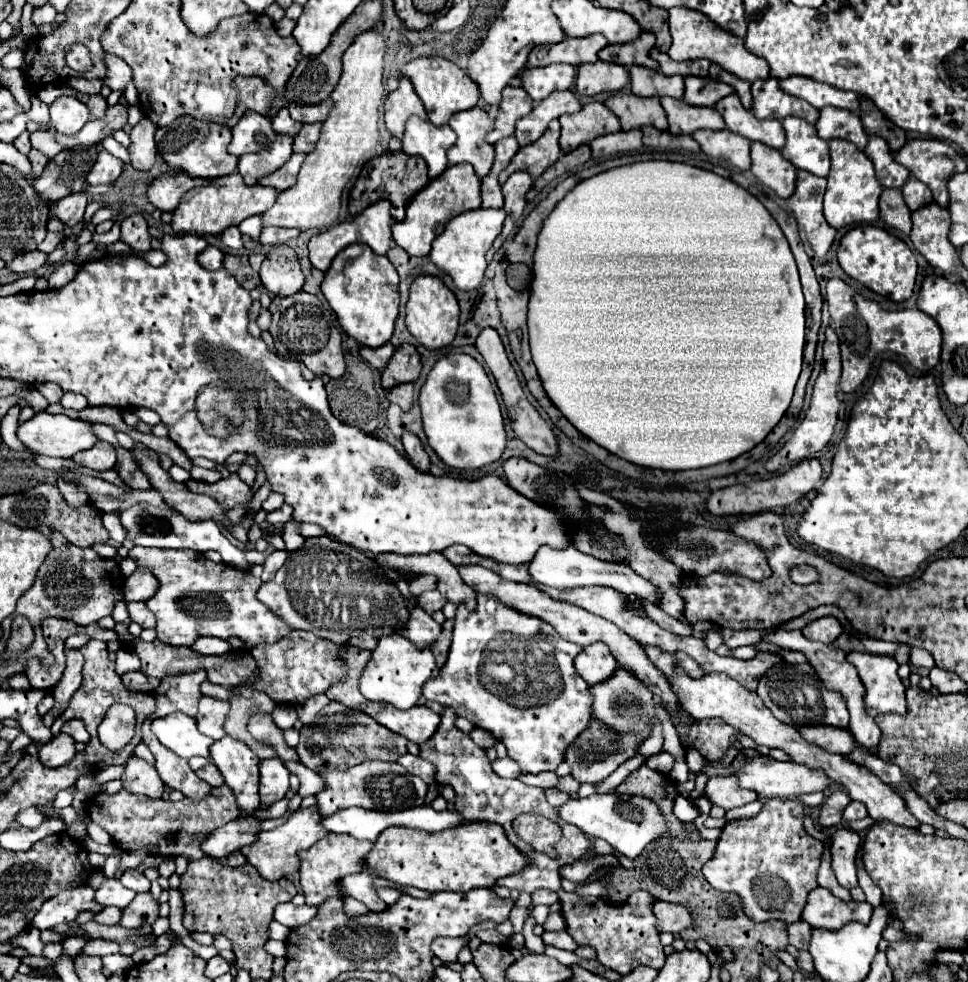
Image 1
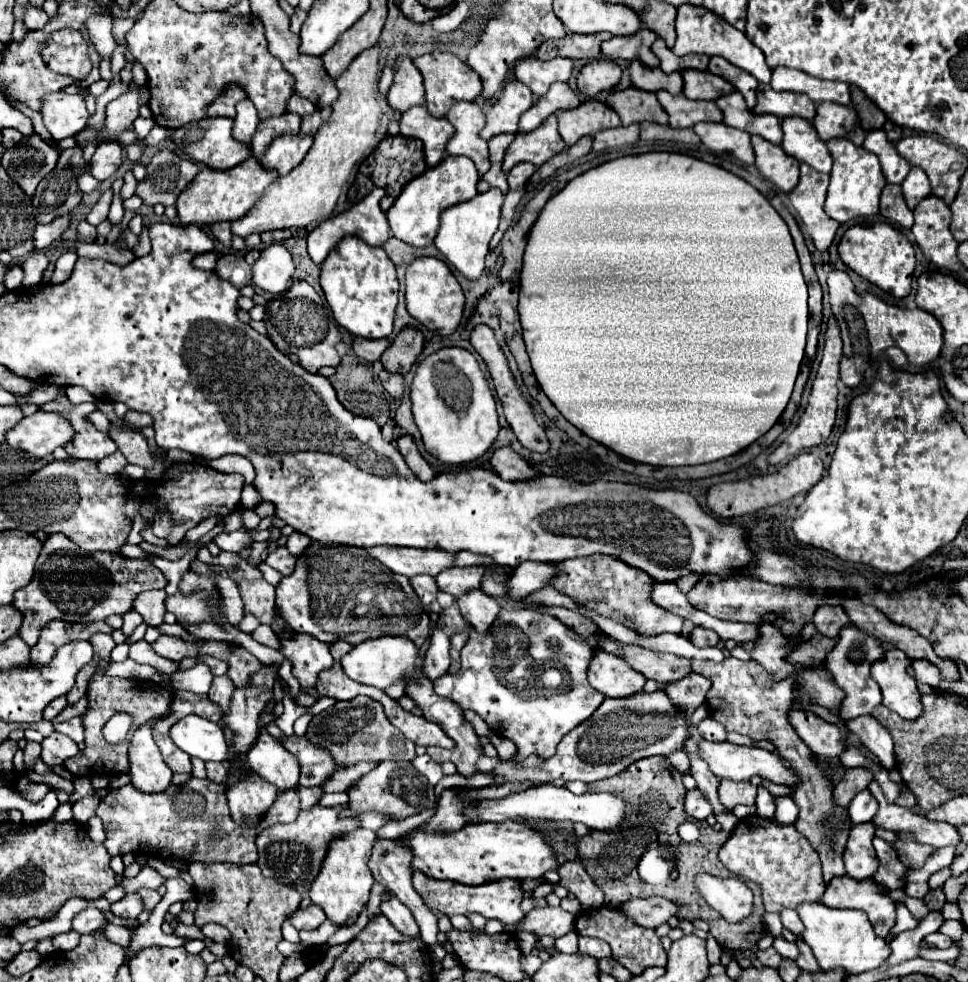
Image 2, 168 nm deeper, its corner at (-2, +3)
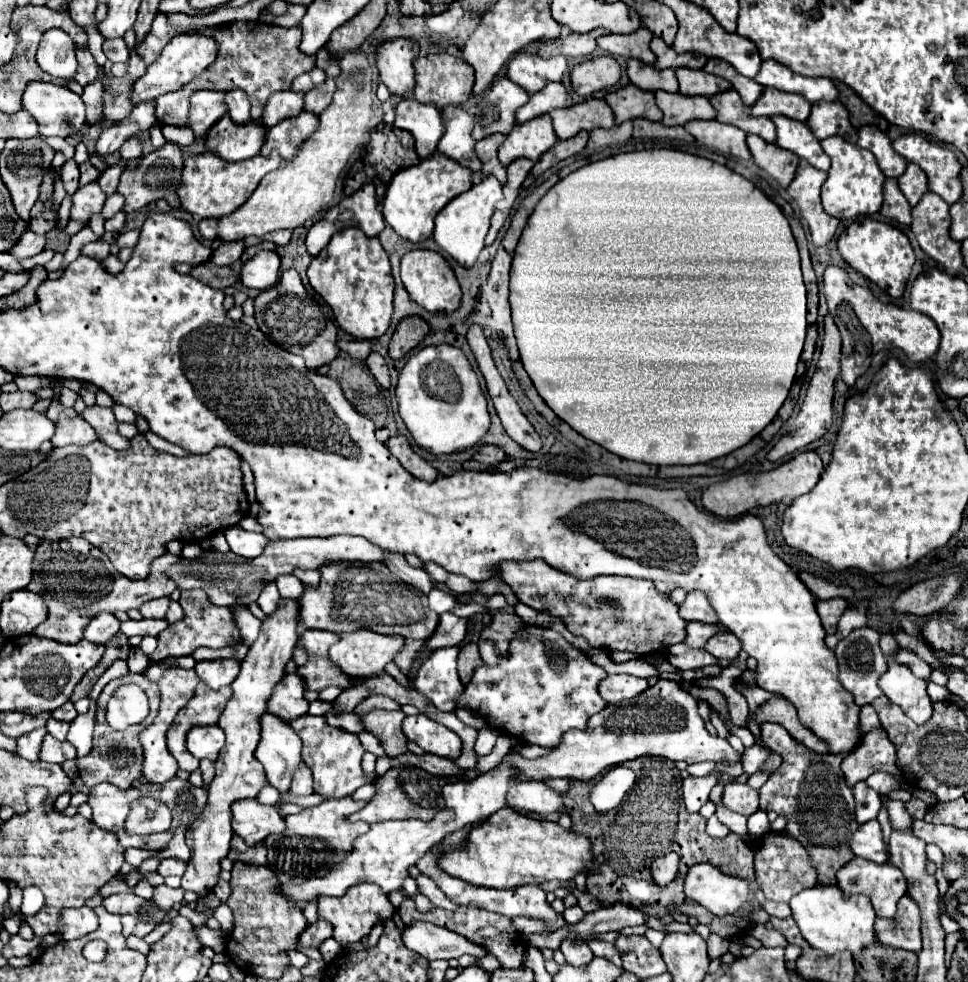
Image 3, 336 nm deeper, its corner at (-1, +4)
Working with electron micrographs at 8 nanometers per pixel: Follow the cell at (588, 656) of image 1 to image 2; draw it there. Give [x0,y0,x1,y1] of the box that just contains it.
[589,651,647,699]

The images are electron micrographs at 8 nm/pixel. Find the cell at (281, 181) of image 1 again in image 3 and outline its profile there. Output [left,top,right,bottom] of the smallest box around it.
[262,112,318,160]

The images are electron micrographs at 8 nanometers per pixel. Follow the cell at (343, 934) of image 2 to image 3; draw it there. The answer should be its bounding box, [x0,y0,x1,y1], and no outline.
[320,938,342,962]

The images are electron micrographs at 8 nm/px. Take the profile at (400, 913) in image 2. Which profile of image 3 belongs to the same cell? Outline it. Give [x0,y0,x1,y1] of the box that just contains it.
[402,922,486,960]

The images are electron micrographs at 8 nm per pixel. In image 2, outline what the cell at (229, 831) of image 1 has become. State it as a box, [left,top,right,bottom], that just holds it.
[259,787,299,829]

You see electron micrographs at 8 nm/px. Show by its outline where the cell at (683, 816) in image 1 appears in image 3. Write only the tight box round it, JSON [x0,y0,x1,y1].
[682,776,716,812]

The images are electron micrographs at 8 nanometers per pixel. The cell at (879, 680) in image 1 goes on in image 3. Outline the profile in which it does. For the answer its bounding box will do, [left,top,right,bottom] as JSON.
[878,660,932,724]

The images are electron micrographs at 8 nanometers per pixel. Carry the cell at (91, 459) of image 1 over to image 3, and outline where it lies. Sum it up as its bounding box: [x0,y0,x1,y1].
[46,382,98,446]

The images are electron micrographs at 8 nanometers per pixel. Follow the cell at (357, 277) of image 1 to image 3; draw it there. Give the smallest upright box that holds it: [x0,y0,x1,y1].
[308,228,394,340]

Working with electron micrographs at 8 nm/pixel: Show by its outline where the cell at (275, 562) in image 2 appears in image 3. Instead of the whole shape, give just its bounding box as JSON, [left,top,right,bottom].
[292,568,320,586]

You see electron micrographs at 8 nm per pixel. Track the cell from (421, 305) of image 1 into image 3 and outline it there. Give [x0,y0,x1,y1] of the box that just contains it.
[400,250,460,314]

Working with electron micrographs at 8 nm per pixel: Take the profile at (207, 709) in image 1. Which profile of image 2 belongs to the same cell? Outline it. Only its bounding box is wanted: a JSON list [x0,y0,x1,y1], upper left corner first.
[209,675,235,711]

